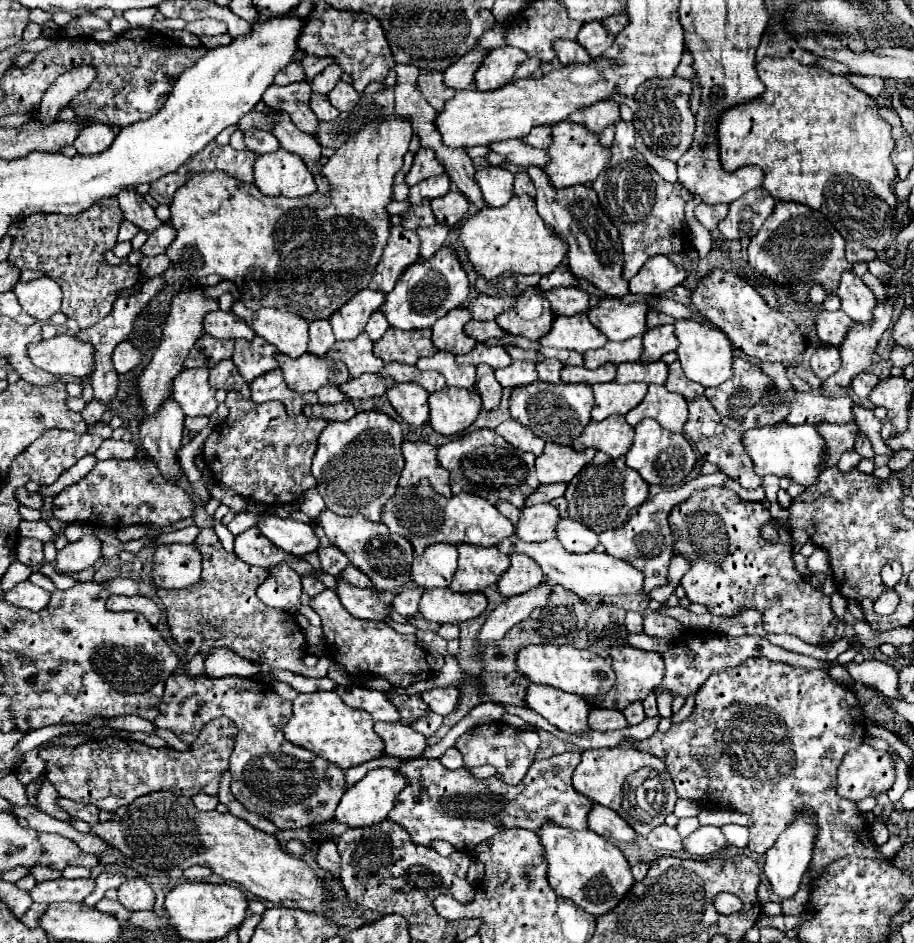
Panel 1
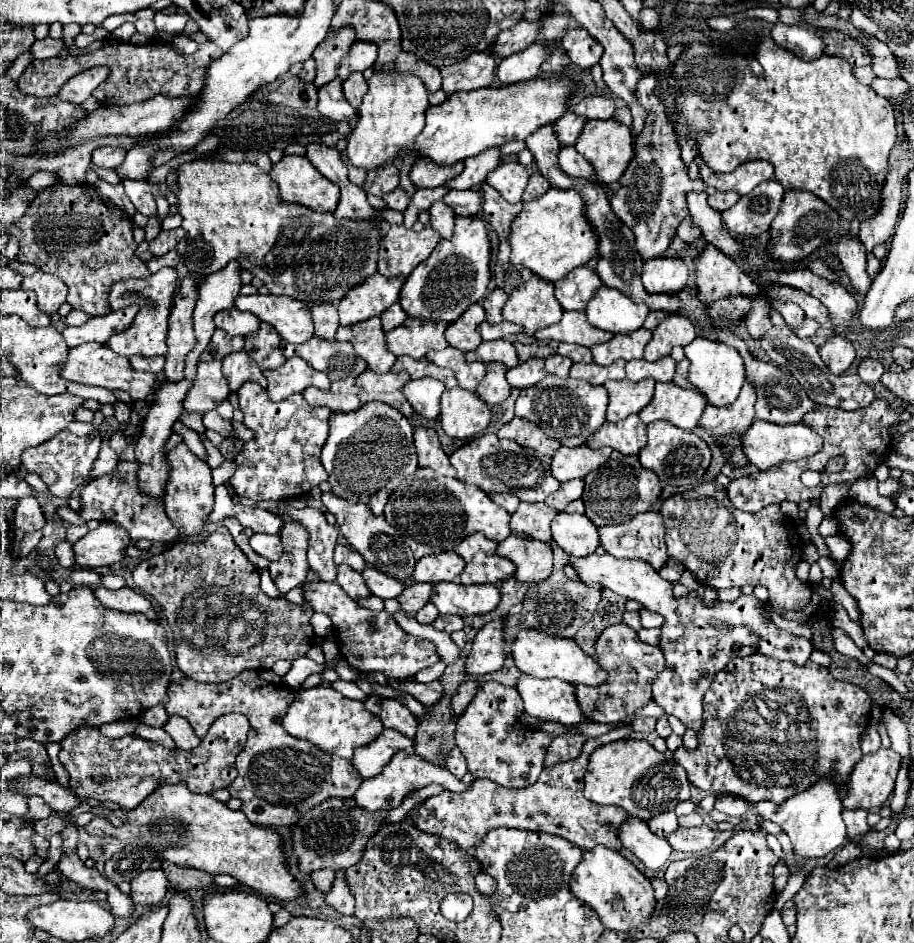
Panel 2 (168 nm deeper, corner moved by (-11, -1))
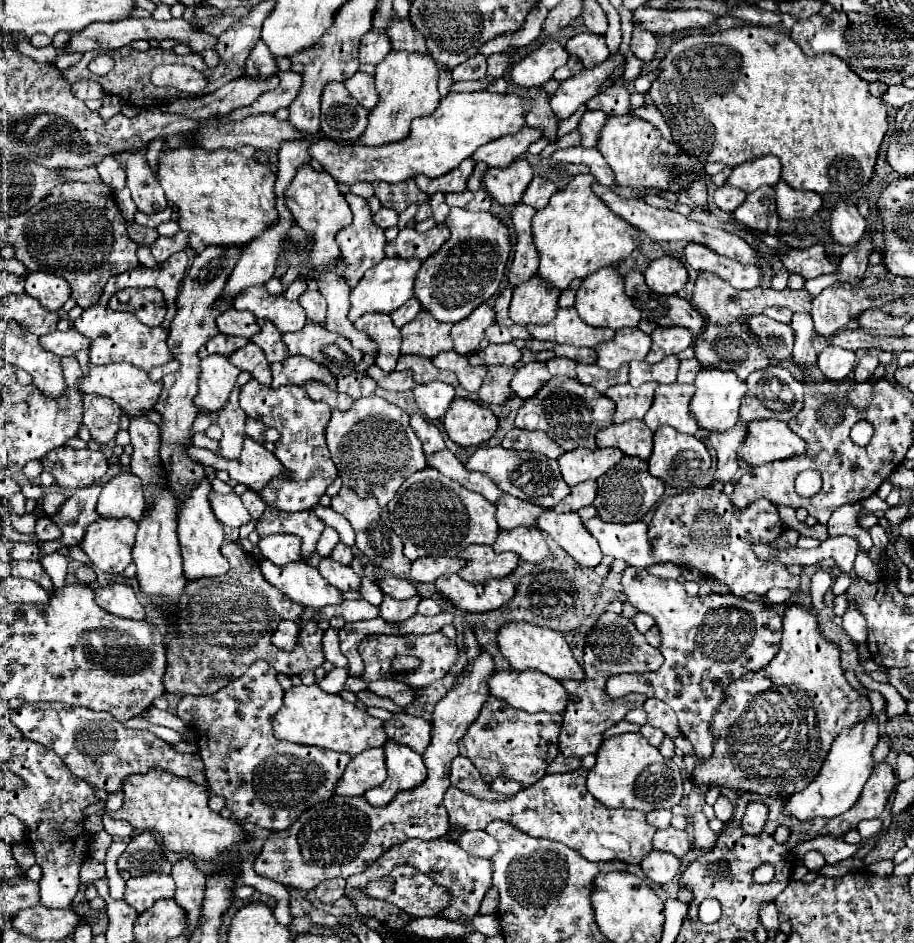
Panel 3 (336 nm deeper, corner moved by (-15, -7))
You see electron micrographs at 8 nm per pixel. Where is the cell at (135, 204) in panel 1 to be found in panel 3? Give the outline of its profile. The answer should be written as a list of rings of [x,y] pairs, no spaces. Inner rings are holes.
[[[141,151],[129,155],[127,159],[127,187],[131,189],[131,197],[141,213],[153,215],[167,207],[163,189],[147,167],[145,155]]]

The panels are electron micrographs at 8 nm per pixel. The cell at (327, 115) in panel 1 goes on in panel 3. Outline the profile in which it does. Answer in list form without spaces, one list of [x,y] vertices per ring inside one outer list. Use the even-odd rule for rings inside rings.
[[[329,83],[321,97],[321,133],[329,139],[357,139],[367,127],[369,111],[345,89],[345,83]]]

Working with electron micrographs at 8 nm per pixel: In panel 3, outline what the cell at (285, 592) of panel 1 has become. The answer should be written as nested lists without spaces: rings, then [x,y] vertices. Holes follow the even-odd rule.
[[[265,509],[263,517],[257,521],[256,532],[259,537],[267,537],[273,533],[291,533],[301,539],[301,547],[305,553],[301,553],[301,561],[307,563],[313,553],[315,545],[323,533],[325,525],[319,521],[311,511],[301,513],[287,513],[287,511],[275,511]]]

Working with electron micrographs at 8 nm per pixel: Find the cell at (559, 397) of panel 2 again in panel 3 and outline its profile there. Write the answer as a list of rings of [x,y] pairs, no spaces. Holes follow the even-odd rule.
[[[551,377],[537,395],[523,401],[515,419],[515,427],[545,431],[565,451],[575,447],[595,449],[595,435],[613,423],[613,411],[615,403],[611,403],[611,399],[607,399],[595,387],[581,385],[577,379],[569,377]]]

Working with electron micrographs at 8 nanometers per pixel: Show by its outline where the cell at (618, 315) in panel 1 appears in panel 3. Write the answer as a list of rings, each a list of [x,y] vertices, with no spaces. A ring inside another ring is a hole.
[[[603,267],[597,273],[591,273],[589,277],[583,279],[583,285],[577,291],[575,299],[575,309],[579,311],[581,319],[591,325],[591,327],[609,327],[613,331],[619,331],[623,327],[637,327],[641,321],[639,311],[627,297],[623,289],[623,277],[615,273],[611,267]]]

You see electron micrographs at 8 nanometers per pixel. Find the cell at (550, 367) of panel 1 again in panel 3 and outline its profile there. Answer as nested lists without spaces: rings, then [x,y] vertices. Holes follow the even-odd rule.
[[[553,357],[547,361],[547,369],[551,375],[565,375],[565,377],[575,377],[575,367],[577,363],[571,361],[571,359],[559,359],[559,357]]]

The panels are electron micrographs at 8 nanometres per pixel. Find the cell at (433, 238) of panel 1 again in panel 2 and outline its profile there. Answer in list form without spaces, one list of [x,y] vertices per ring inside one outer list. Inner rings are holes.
[[[435,201],[429,207],[431,213],[431,221],[429,225],[441,235],[441,237],[451,237],[453,227],[455,227],[455,213],[451,207],[445,205],[445,201]]]

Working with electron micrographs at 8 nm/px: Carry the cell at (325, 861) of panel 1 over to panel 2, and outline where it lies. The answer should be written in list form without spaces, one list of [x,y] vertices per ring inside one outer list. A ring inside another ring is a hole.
[[[343,871],[337,873],[335,885],[333,885],[331,893],[327,893],[325,901],[327,901],[327,905],[331,905],[331,907],[333,907],[335,911],[339,911],[341,915],[353,915],[353,911],[355,911],[355,901],[353,901],[353,897],[351,897],[351,891],[347,889]]]

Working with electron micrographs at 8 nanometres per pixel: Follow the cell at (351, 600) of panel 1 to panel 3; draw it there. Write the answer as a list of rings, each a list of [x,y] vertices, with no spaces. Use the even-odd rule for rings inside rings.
[[[331,557],[321,559],[321,563],[319,563],[319,573],[321,573],[333,587],[337,587],[339,591],[359,591],[359,587],[361,587],[361,577],[359,577],[351,567],[345,567],[345,565],[333,561]]]

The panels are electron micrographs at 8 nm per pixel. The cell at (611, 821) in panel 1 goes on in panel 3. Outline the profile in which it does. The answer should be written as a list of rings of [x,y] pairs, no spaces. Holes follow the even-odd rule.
[[[651,849],[643,859],[641,859],[641,869],[643,873],[653,881],[653,883],[667,883],[673,881],[679,875],[681,861],[675,855],[667,855],[667,851],[655,851]]]

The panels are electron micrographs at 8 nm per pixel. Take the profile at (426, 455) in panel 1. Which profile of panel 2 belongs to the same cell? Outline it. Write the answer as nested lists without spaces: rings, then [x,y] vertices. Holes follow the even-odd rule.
[[[415,427],[415,449],[419,457],[419,467],[431,467],[439,475],[455,477],[455,469],[449,463],[449,457],[441,449],[439,435],[435,429],[429,427]]]

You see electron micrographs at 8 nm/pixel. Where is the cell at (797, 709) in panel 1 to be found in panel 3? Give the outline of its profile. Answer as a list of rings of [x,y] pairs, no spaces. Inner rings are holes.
[[[793,605],[785,611],[781,649],[771,663],[755,673],[743,675],[743,679],[737,679],[727,687],[727,695],[711,721],[711,735],[715,739],[713,755],[711,759],[695,765],[693,783],[705,787],[717,785],[733,791],[741,789],[783,801],[807,787],[811,775],[819,775],[835,737],[869,715],[871,701],[861,697],[847,683],[839,665],[839,649],[819,635],[813,611]]]

